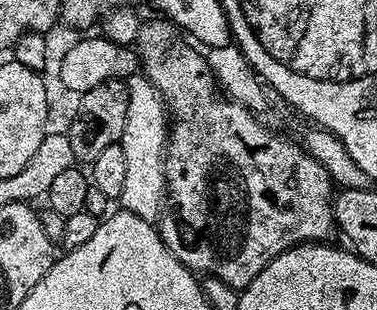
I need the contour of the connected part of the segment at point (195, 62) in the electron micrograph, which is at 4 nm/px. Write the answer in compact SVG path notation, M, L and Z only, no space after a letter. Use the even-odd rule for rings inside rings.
M164 17L153 18L157 19L146 18L142 22L139 33L137 34L135 50L139 60L140 70L143 72L145 78L151 81L151 85L156 91L161 94L169 122L164 162L167 206L159 216L161 239L167 245L167 249L171 249L171 253L175 253L175 257L179 257L179 261L183 261L183 265L198 276L212 277L223 281L228 287L243 289L247 285L251 285L253 278L268 263L275 261L275 257L279 257L279 253L283 253L292 247L298 247L301 243L320 243L328 240L330 238L329 234L334 234L333 201L335 198L335 184L329 176L327 169L315 157L311 157L311 153L305 150L296 138L288 139L287 136L280 135L279 132L272 131L269 127L264 127L257 120L260 118L254 112L244 107L241 103L236 103L233 99L229 98L217 86L217 79L213 76L213 70L209 68L208 58L192 42L186 41L183 38L182 32L175 24L170 23Z

